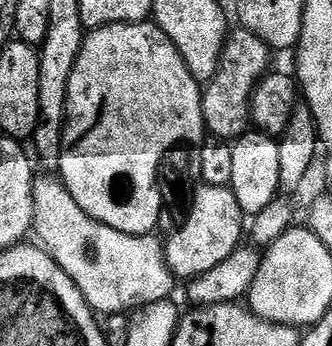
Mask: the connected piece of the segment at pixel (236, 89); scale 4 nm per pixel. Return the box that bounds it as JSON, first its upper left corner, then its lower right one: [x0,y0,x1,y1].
[203,31,270,143]

